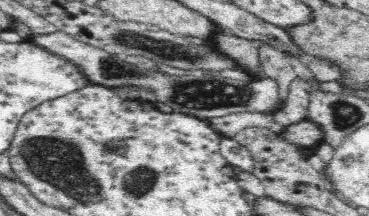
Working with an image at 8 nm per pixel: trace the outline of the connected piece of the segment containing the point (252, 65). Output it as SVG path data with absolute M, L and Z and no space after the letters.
M219 32L214 33L208 39L211 39L211 42L213 42L215 50L232 59L239 68L242 68L251 77L262 77L258 48L264 46L264 41L240 39L239 37Z

